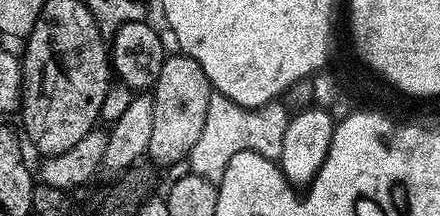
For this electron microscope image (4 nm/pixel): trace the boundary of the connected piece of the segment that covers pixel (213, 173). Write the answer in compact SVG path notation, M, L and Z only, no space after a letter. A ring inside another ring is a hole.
M213 92L210 97L210 105L207 108L206 125L202 129L202 135L199 141L191 149L188 156L189 170L198 174L200 177L206 178L208 181L218 183L225 175L225 169L229 165L231 159L230 153L226 151L228 147L228 139L216 139L214 129L216 125L212 123L220 123L220 131L222 131L222 119L230 119L234 123L234 119L250 119L250 139L238 139L238 147L240 145L248 145L248 150L259 153L264 158L277 160L282 153L282 139L284 138L285 127L288 126L290 117L286 115L286 111L281 107L281 102L275 101L267 106L263 106L261 110L244 110L240 105L234 103L229 97L222 96L220 93ZM224 147L224 149L220 149Z

